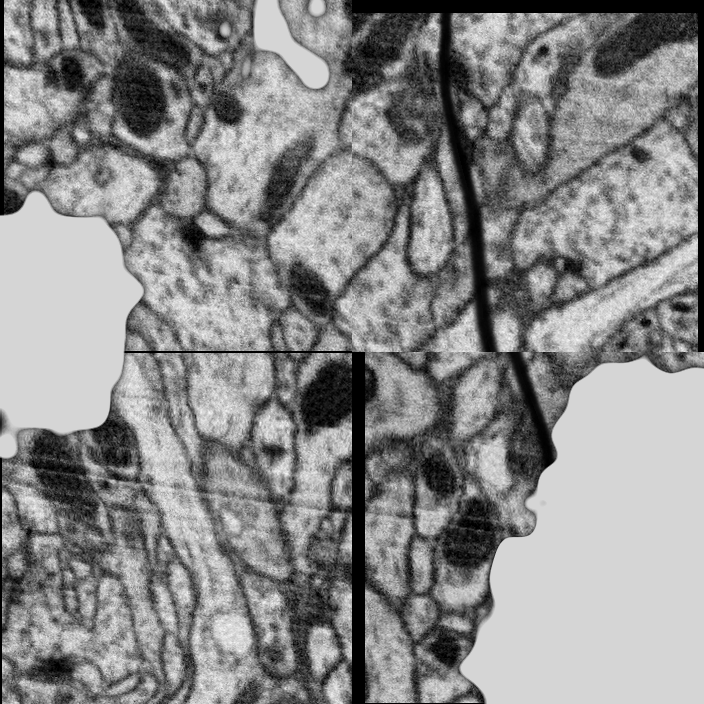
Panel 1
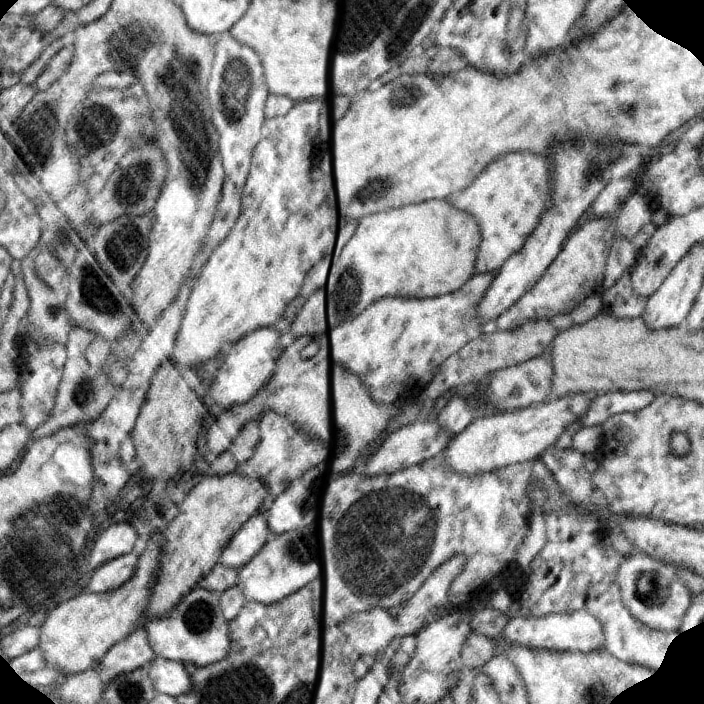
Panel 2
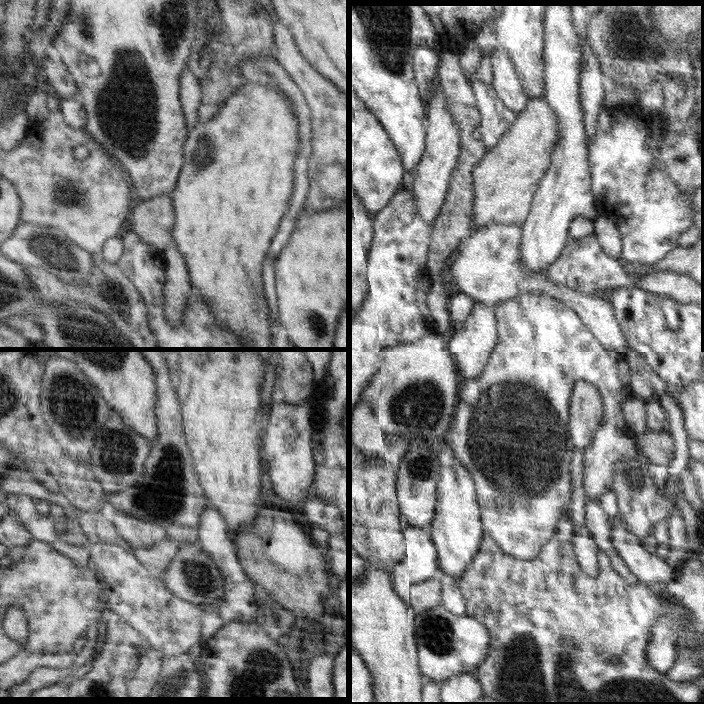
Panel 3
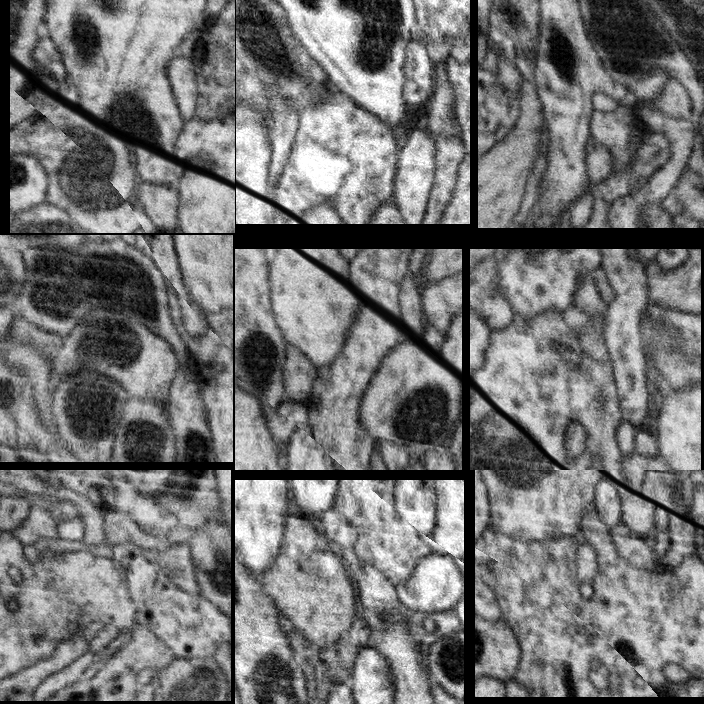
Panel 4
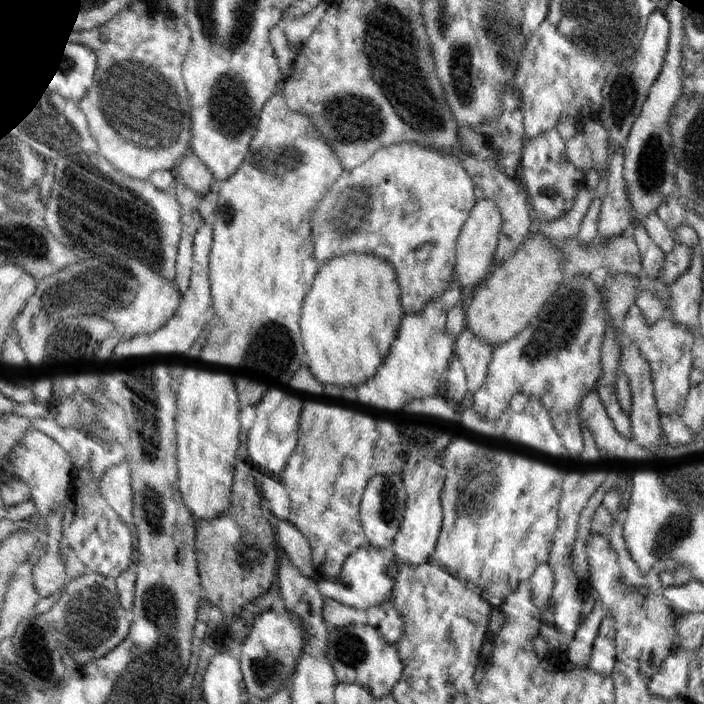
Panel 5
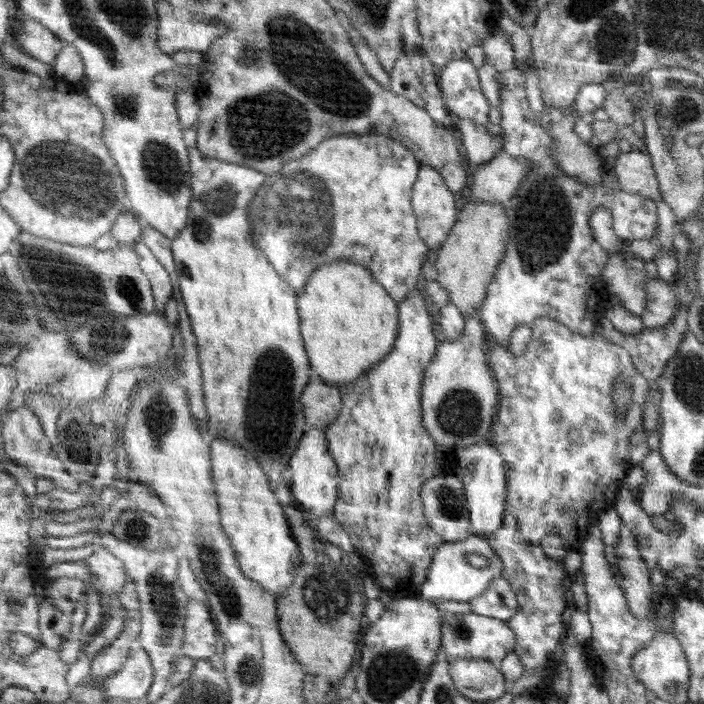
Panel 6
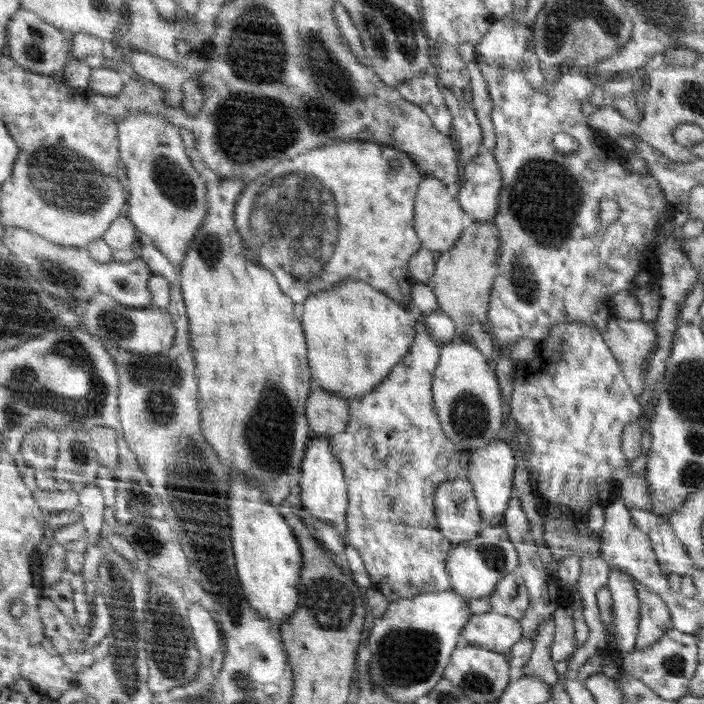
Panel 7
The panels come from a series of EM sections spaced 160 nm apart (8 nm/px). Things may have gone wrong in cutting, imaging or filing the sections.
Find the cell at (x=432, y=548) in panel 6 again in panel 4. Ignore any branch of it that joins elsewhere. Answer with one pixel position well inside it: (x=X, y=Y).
(x=384, y=519)

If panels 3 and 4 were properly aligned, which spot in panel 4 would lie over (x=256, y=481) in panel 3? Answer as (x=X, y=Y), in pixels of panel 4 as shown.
(x=271, y=486)

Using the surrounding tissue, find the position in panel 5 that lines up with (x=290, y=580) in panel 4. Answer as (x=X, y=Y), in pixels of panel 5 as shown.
(x=215, y=518)

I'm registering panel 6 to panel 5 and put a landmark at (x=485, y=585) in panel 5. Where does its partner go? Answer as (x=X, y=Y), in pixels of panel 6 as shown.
(x=559, y=542)

